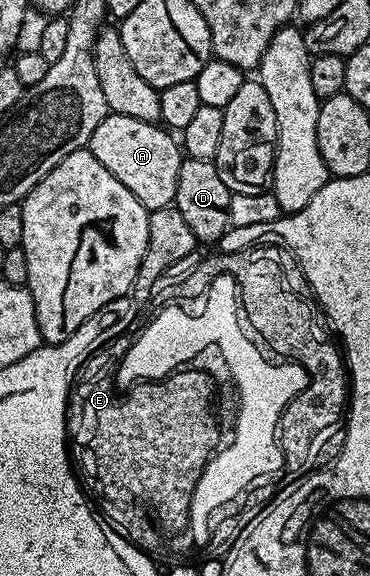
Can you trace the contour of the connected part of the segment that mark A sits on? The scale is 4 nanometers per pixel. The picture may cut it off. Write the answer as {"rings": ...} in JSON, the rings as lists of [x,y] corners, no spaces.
{"rings":[[[110,112],[105,115],[99,128],[95,128],[87,149],[146,210],[174,205],[183,150],[178,139],[164,125]]]}

